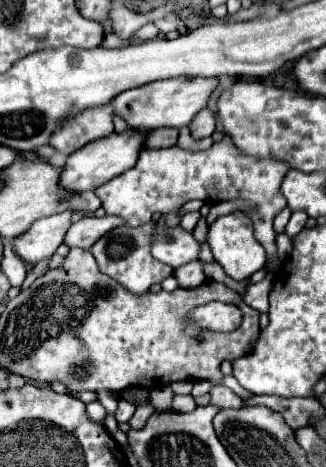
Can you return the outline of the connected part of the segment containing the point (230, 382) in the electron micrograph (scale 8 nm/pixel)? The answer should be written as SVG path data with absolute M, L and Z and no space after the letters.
M228 375L223 378L223 381L221 383L214 383L212 381L209 381L212 386L215 385L222 385L230 390L232 390L238 397L242 397L242 399L248 399L252 393L248 393L246 389L241 389L241 385L238 383L238 381L235 379L234 376Z

